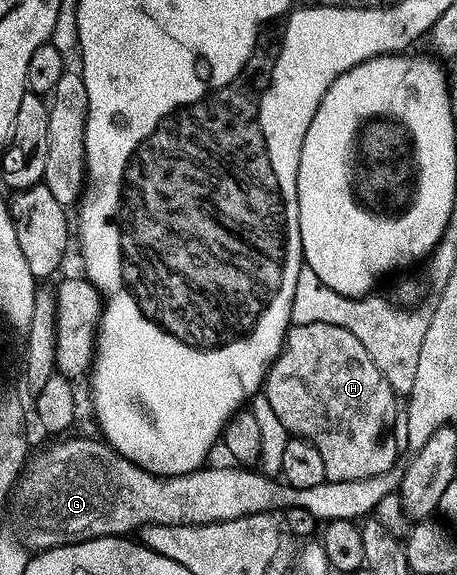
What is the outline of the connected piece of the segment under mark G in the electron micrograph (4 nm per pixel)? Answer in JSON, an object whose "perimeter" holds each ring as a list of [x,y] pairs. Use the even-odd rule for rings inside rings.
{"perimeter":[[[74,437],[54,445],[43,457],[33,458],[24,477],[26,490],[22,493],[22,533],[31,550],[55,549],[61,545],[75,545],[97,537],[126,537],[137,534],[145,525],[207,525],[217,521],[231,521],[257,513],[273,514],[274,509],[285,511],[304,507],[320,523],[344,519],[357,522],[375,512],[380,499],[395,492],[402,483],[402,469],[395,467],[375,477],[361,477],[351,481],[321,481],[316,487],[297,489],[281,479],[250,467],[209,469],[203,467],[179,477],[157,477],[154,473],[135,465],[129,456],[121,457],[105,440],[93,441],[90,437]]]}

